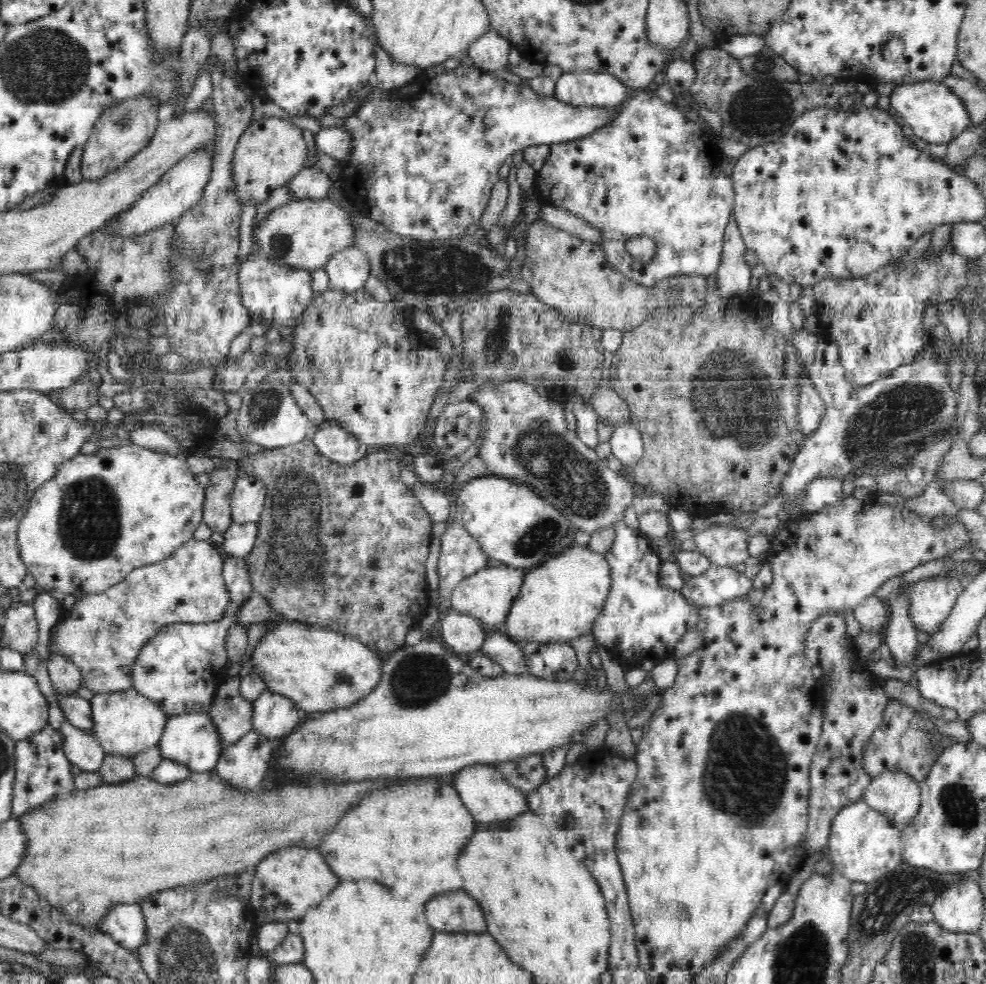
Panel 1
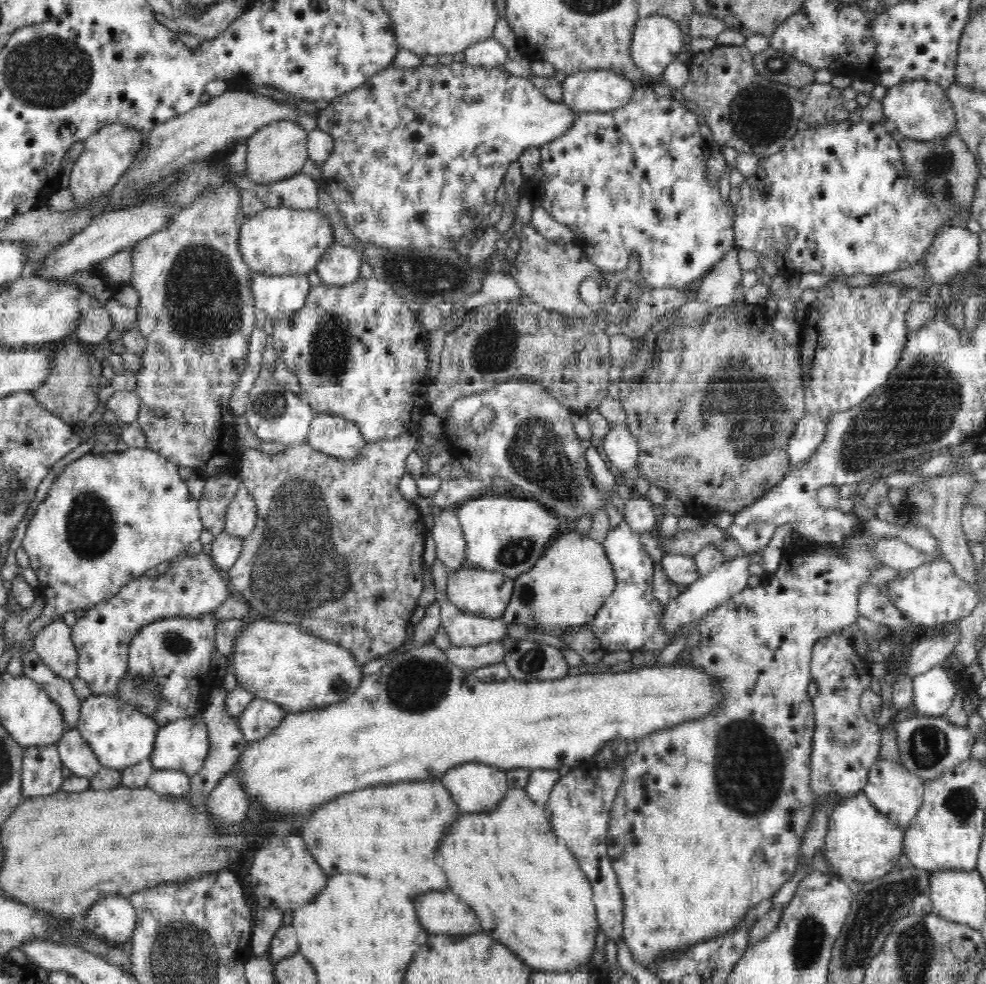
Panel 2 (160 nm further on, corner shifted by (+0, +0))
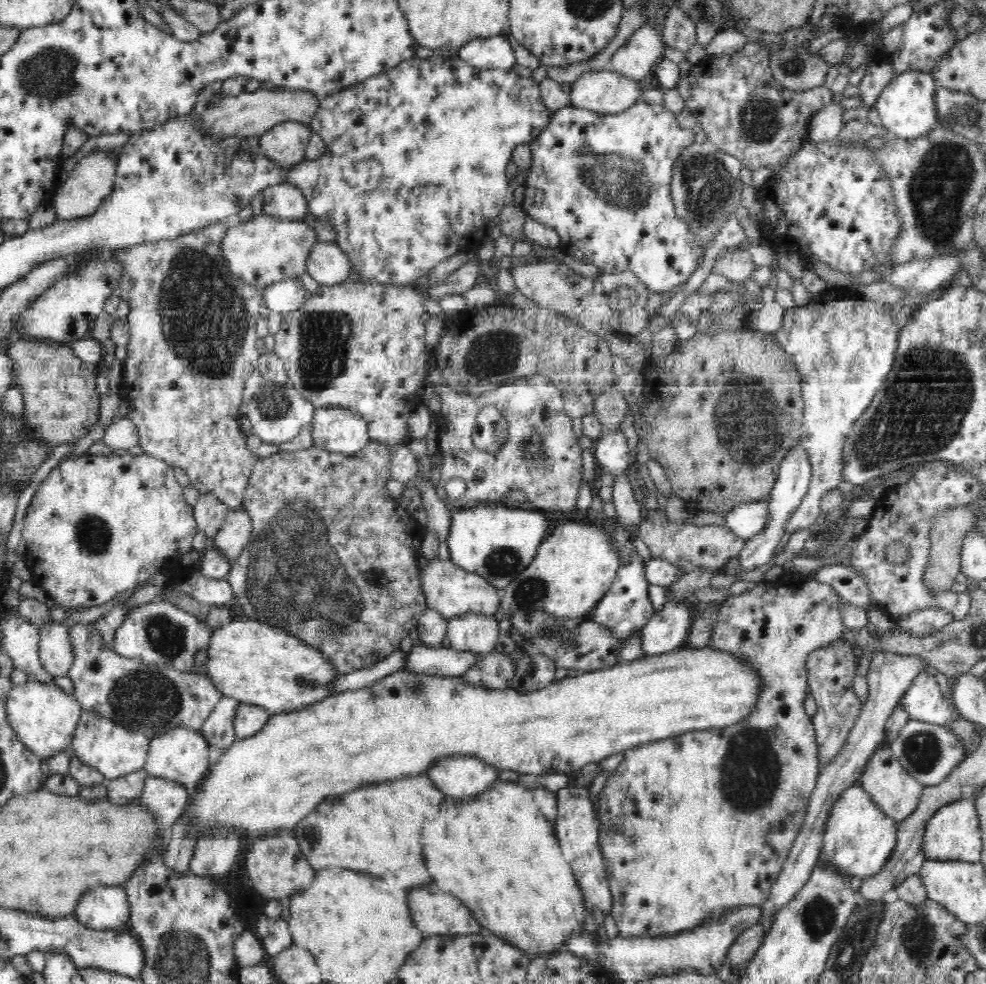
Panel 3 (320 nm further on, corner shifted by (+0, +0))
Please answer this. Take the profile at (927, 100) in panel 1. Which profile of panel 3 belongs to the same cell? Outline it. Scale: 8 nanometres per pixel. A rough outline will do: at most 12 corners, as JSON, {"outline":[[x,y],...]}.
{"outline":[[932,74],[896,75],[875,102],[898,138],[938,125]]}

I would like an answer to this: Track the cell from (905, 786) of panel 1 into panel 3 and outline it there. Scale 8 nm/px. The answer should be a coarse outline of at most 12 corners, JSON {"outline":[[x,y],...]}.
{"outline":[[878,748],[860,782],[891,819],[917,810],[926,787]]}

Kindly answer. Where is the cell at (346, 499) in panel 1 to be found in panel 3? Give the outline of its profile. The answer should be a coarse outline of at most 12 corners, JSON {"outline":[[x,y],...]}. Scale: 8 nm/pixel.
{"outline":[[394,446],[256,461],[226,577],[342,675],[427,609]]}

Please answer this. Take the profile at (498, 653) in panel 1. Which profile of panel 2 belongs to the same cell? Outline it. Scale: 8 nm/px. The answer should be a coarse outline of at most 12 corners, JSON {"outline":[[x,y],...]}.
{"outline":[[501,640],[474,647],[451,646],[448,659],[460,668],[502,663]]}

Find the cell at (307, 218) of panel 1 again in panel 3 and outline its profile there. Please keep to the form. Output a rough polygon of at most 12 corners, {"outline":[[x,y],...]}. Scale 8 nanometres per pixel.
{"outline":[[303,219],[233,222],[230,271],[263,290],[300,277],[317,234]]}

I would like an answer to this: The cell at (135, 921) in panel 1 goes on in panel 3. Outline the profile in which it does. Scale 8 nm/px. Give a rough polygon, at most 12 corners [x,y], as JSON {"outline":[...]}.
{"outline":[[98,887],[72,914],[86,928],[126,927],[125,888]]}

